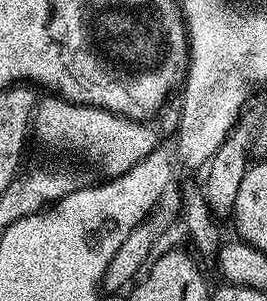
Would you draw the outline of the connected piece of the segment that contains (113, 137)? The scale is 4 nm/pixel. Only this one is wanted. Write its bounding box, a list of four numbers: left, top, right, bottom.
[30,96,162,175]

